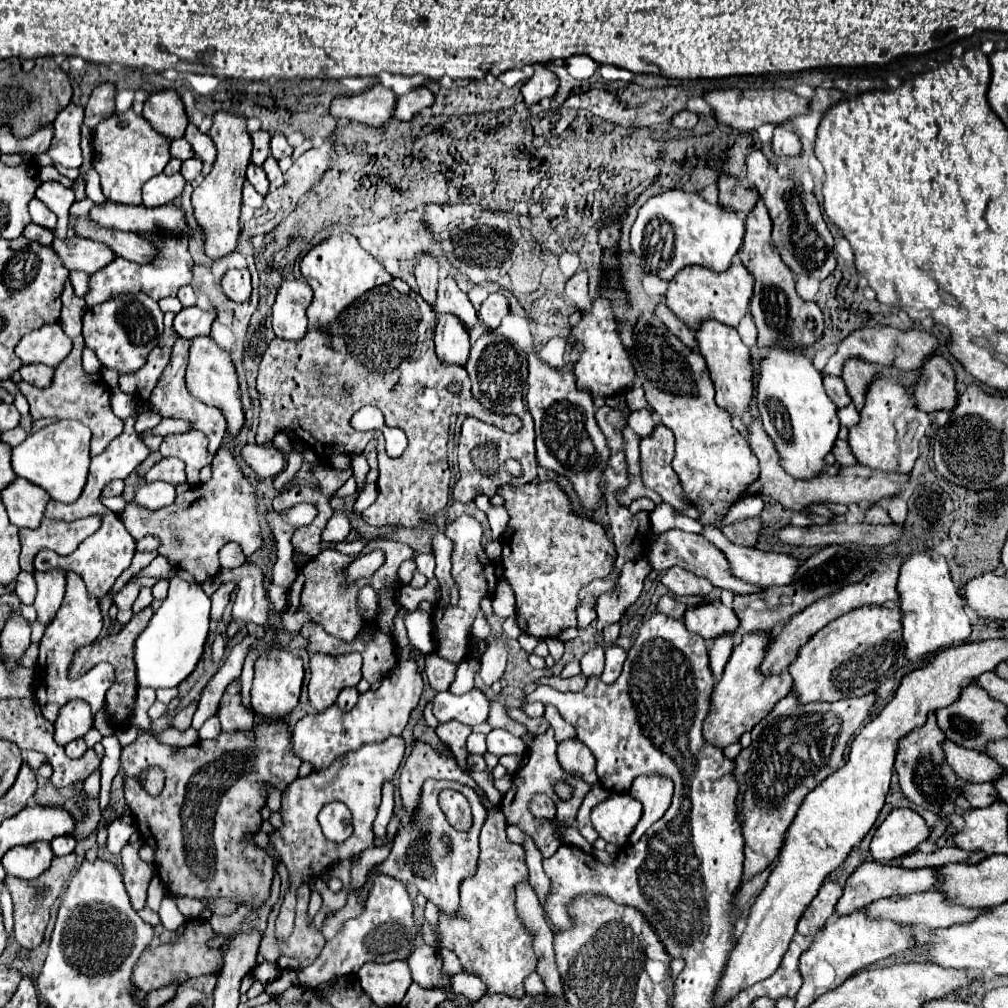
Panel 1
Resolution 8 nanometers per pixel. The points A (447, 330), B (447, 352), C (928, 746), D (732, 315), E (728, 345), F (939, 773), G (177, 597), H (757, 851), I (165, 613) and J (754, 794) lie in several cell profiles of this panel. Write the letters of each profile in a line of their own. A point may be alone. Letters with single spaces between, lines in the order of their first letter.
A B
C F
D
E
G I
H J

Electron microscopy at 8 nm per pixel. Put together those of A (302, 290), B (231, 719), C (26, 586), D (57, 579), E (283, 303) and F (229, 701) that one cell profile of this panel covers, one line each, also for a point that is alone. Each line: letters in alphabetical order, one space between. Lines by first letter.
A E
B F
C
D

